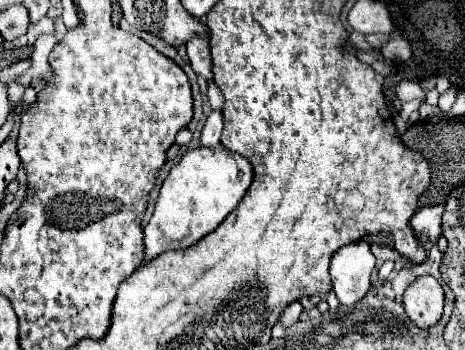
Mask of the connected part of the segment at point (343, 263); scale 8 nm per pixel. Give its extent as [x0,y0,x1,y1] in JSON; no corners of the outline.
[331,242,375,306]

